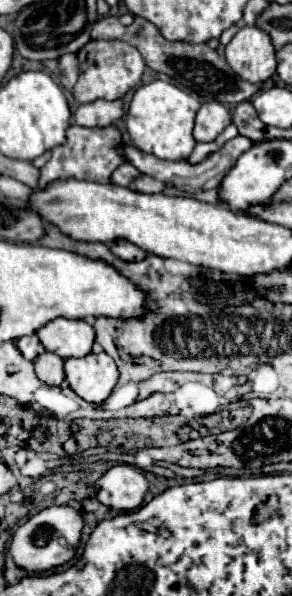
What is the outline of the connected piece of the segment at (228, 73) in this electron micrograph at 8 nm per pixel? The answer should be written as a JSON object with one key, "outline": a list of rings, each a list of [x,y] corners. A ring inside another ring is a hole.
{"outline":[[[105,16],[105,18],[97,20],[97,24],[95,24],[91,34],[93,34],[95,40],[125,40],[127,44],[135,46],[141,52],[145,64],[151,70],[163,72],[163,74],[175,78],[185,88],[197,92],[203,100],[217,100],[217,102],[239,104],[243,100],[249,100],[257,90],[273,86],[273,80],[269,80],[265,84],[249,84],[247,80],[239,78],[229,68],[225,58],[219,56],[217,50],[211,50],[207,44],[183,44],[183,42],[169,42],[169,40],[165,40],[161,36],[161,32],[155,28],[155,24],[151,24],[149,20],[143,20],[141,16],[135,16],[131,26],[123,26],[117,16]]]}

